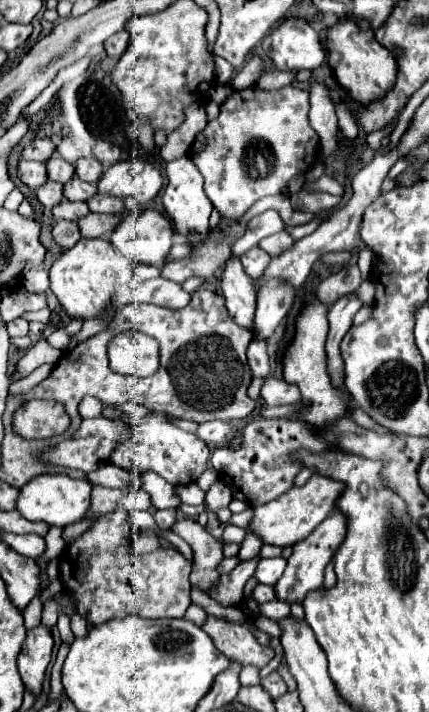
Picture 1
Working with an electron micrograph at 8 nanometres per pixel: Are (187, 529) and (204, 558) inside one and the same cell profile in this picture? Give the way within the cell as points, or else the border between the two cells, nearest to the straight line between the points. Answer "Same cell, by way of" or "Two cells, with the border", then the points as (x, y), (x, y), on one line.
Same cell, by way of (199, 541)

